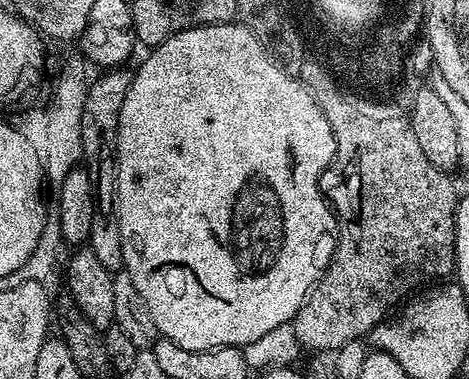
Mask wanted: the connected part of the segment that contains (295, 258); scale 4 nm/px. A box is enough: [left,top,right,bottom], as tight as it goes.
[116,22,338,350]

